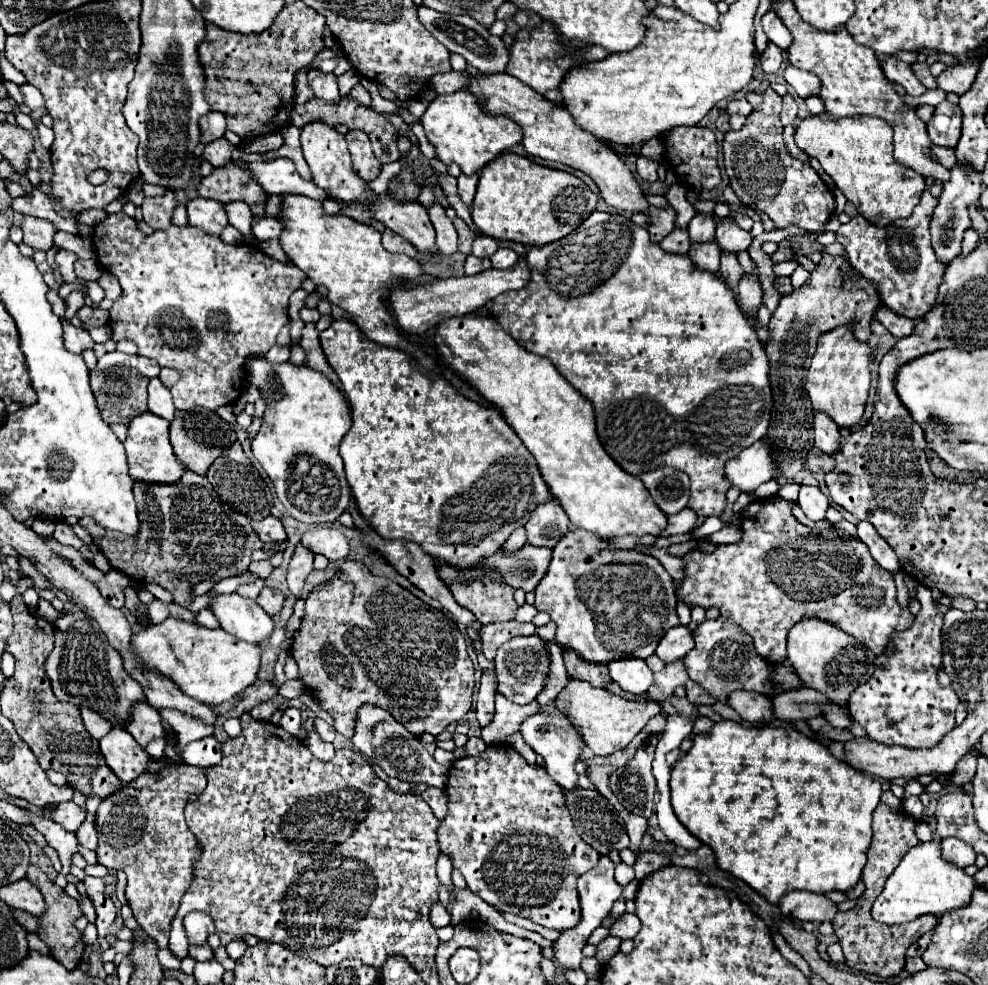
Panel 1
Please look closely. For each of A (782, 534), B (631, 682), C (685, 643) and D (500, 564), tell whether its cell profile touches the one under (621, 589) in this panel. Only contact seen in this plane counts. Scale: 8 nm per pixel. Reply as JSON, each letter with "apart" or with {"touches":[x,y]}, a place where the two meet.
{"A":{"touches":[675,590]},"B":{"touches":[625,658]},"C":{"touches":[662,636]},"D":{"touches":[545,572]}}

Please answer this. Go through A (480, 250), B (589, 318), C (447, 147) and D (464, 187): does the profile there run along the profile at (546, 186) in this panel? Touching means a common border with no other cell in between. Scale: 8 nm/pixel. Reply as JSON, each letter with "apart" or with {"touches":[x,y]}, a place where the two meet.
{"A":{"touches":[488,235]},"B":{"touches":[563,236]},"C":{"touches":[489,162]},"D":{"touches":[475,189]}}

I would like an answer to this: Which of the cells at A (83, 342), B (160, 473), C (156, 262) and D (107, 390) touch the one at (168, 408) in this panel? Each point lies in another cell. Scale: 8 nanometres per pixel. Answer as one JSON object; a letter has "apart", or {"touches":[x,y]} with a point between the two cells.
{"A":"apart","B":{"touches":[159,416]},"C":{"touches":[172,399]},"D":{"touches":[147,394]}}

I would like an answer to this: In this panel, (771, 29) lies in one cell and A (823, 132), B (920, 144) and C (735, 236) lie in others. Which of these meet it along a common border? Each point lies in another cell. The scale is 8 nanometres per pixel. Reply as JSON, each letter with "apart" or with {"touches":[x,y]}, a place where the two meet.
{"A":"apart","B":{"touches":[785,25]},"C":"apart"}

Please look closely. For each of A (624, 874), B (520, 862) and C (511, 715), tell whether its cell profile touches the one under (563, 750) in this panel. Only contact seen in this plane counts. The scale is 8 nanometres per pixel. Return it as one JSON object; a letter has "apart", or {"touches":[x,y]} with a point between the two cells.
{"A":"apart","B":{"touches":[552,778]},"C":{"touches":[526,717]}}

